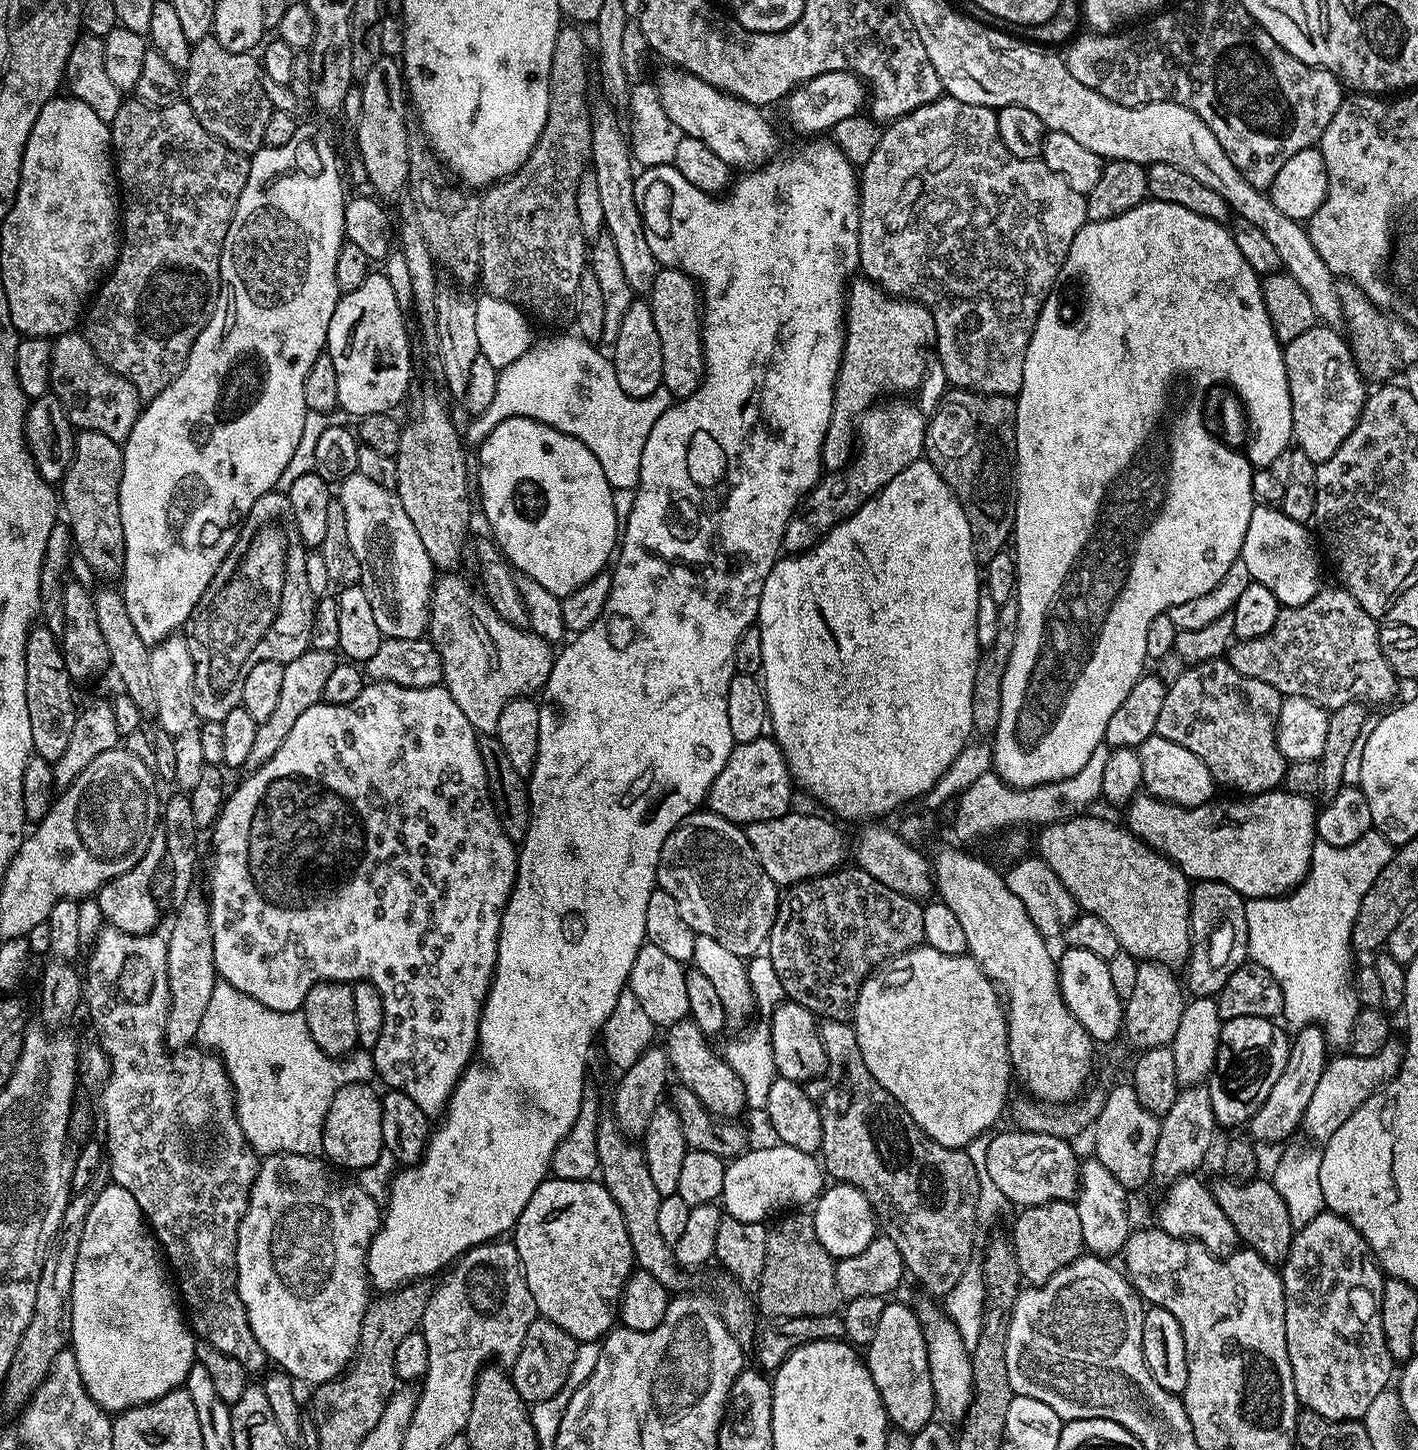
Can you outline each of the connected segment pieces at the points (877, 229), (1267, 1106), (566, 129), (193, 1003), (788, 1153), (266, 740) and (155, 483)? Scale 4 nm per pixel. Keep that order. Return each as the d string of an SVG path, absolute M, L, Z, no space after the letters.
M941 98L933 104L915 108L901 116L899 120L891 121L886 130L879 133L879 140L873 153L858 176L858 235L860 238L859 271L869 280L876 281L885 292L897 298L913 298L924 303L932 311L936 335L934 337L935 353L945 367L949 385L1015 397L1022 386L1022 370L1024 355L1032 337L1036 320L1044 305L1044 299L1054 286L1058 270L1070 250L1070 242L1074 242L1074 234L1089 223L1088 202L1085 193L1070 190L1070 186L1054 170L1050 170L1043 159L1023 160L1010 150L1000 140L997 109L987 108L981 104L963 104L961 100Z
M1309 1026L1295 1033L1286 1058L1286 1070L1282 1070L1278 1082L1274 1082L1274 1090L1270 1090L1266 1102L1251 1118L1250 1136L1253 1141L1284 1140L1291 1134L1292 1129L1299 1129L1303 1125L1306 1106L1310 1104L1310 1097L1318 1086L1318 1078L1322 1078L1324 1065L1329 1059L1330 1045L1324 1039L1323 1028Z
M564 26L561 27L560 33L556 35L556 41L554 42L554 54L552 55L552 61L550 62L550 78L548 79L548 117L546 118L546 126L542 130L542 134L538 138L538 142L536 143L536 151L532 152L530 155L528 155L528 161L525 162L525 164L520 167L517 172L513 172L510 176L508 176L505 179L496 181L495 184L491 185L487 189L488 193L483 193L483 195L480 196L480 223L478 225L478 231L480 234L480 263L478 265L478 280L481 280L482 283L484 283L484 289L483 291L487 293L487 295L493 296L494 298L502 298L506 302L510 302L511 304L515 304L517 308L523 310L525 313L528 312L556 312L559 310L560 307L563 306L564 303L571 301L573 297L575 297L576 294L576 288L580 284L580 276L584 271L586 270L586 243L583 238L582 230L579 226L579 216L578 216L578 206L575 205L575 198L576 198L576 187L580 183L582 177L585 175L584 166L586 170L586 165L591 161L592 158L592 138L594 135L592 128L592 112L590 109L588 109L588 48L590 52L590 44L587 44L586 41L584 41L584 36L580 32L581 29L576 26Z
M188 898L179 906L180 913L176 916L176 922L172 926L172 937L167 937L168 945L168 1016L162 1025L162 1036L176 1047L176 1050L184 1050L190 1042L196 1040L196 1031L202 1022L202 1014L206 1014L206 1002L210 1002L210 994L214 994L214 986L218 982L216 964L212 958L212 938L208 934L208 918L203 903L199 904L195 898Z
M779 1142L773 1143L773 1145L773 1148L753 1147L751 1150L735 1157L735 1159L725 1167L722 1208L727 1215L738 1218L742 1222L754 1222L758 1224L767 1221L767 1216L770 1215L775 1208L788 1210L793 1206L808 1206L819 1197L826 1184L826 1181L824 1181L824 1179L826 1180L826 1173L821 1161L817 1159L813 1153L794 1150L790 1146Z
M312 648L284 665L278 703L274 706L274 711L266 722L257 725L253 749L250 750L246 762L247 767L254 770L258 769L270 757L273 757L277 753L278 747L282 746L282 742L286 740L286 736L290 734L290 730L294 728L294 724L301 714L323 699L326 682L333 670L336 669L336 665L340 662L339 657L336 656L337 653L335 651L318 651Z
M302 128L297 129L293 138L290 139L290 142L286 142L285 145L278 146L277 148L265 146L251 153L246 186L242 186L242 194L236 203L236 209L232 215L230 226L226 230L226 238L222 246L222 254L220 255L220 286L216 293L214 314L210 318L208 325L204 328L204 332L198 334L198 338L194 342L194 346L188 355L188 361L184 363L184 369L178 374L178 378L174 378L174 382L170 382L170 386L166 386L166 390L162 390L162 394L158 394L143 405L140 416L136 419L136 425L132 427L132 433L128 435L127 440L123 441L124 469L122 470L122 482L120 483L120 517L122 518L122 530L124 531L124 575L122 577L122 591L124 593L124 601L126 602L126 611L129 612L130 619L134 622L134 627L138 629L138 634L142 637L142 642L146 642L149 646L163 644L173 633L183 629L184 625L188 623L188 619L192 616L192 612L196 608L196 603L202 598L206 586L210 586L210 582L214 578L218 566L224 561L226 554L234 546L236 536L240 533L240 525L244 523L244 517L247 516L250 506L254 506L254 502L258 502L258 498L262 498L262 494L273 491L273 489L279 485L280 479L282 478L282 470L286 470L286 466L290 466L290 458L294 458L294 450L300 444L302 430L306 422L306 409L304 407L304 399L302 398L302 382L306 382L306 374L310 374L310 366L314 366L314 362L325 351L328 343L328 331L330 330L330 318L336 316L336 304L342 299L342 293L338 290L338 282L334 278L334 262L338 260L338 250L345 241L344 205L346 203L346 195L344 196L344 186L340 182L340 174L342 178L341 169L340 172L336 169L335 162L336 160L331 156L320 155L319 143L316 143L312 139L309 131L306 133Z

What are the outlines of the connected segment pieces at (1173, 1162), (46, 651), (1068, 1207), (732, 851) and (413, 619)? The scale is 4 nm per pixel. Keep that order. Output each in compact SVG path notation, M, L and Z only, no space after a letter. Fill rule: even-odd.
M1188 1086L1177 1091L1174 1106L1163 1113L1160 1121L1158 1146L1154 1152L1153 1173L1157 1177L1179 1178L1197 1171L1196 1167L1204 1160L1208 1147L1212 1144L1212 1131L1217 1131L1216 1115L1207 1087Z
M42 622L29 627L26 646L26 710L30 710L30 734L32 750L35 755L56 761L62 758L62 750L66 750L70 742L70 730L74 730L74 722L78 715L78 707L72 701L72 684L64 653L58 643L58 637L50 634L50 630Z
M1071 1199L1050 1200L1042 1205L1025 1207L1020 1213L1013 1232L1010 1232L1010 1238L1016 1249L1021 1277L1029 1285L1046 1283L1055 1272L1080 1259L1085 1251L1082 1222Z
M697 810L691 816L686 817L684 823L677 824L675 830L666 838L666 842L660 851L660 860L656 863L656 883L659 891L670 894L674 898L674 902L678 902L678 911L682 913L682 919L686 921L686 926L690 926L697 936L705 936L706 938L714 938L714 942L722 942L722 946L726 946L726 950L730 950L730 954L741 958L749 958L756 951L763 949L768 942L768 933L772 931L774 919L776 917L776 892L778 885L764 875L764 871L755 859L750 855L748 846L748 837L745 829L739 824L732 823L731 820L722 818L711 810Z
M359 474L348 476L339 488L338 499L346 514L346 534L360 563L359 587L364 588L366 598L370 598L374 622L378 622L381 637L421 639L425 635L426 625L430 619L434 565L426 554L426 546L422 546L422 538L418 538L418 530L414 530L414 522L406 518L406 510L402 510L402 502L393 489L378 486L378 482L370 482L370 478Z

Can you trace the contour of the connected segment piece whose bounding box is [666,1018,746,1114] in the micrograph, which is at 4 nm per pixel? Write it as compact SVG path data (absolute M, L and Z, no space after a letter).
M691 1018L676 1021L667 1029L668 1044L667 1054L671 1067L680 1075L683 1087L695 1094L702 1103L716 1114L740 1114L736 1112L745 1111L744 1088L734 1074L734 1070L727 1059L718 1057L712 1053L709 1037L702 1034L702 1030Z

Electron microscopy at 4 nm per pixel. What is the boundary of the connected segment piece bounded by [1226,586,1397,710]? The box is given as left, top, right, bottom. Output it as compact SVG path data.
M1336 586L1333 592L1324 592L1324 590L1317 591L1316 597L1310 602L1303 604L1300 608L1281 607L1278 618L1270 631L1253 640L1236 640L1235 643L1229 647L1226 653L1226 659L1229 664L1234 666L1234 670L1238 670L1238 674L1242 674L1246 678L1258 678L1258 682L1266 682L1270 686L1274 686L1274 690L1278 690L1281 697L1304 696L1307 700L1313 700L1315 704L1319 704L1320 707L1325 710L1335 710L1344 704L1363 700L1380 700L1384 696L1384 688L1388 688L1391 684L1395 685L1397 683L1396 675L1392 672L1380 649L1380 634L1377 621L1372 620L1370 614L1366 614L1366 610L1362 610L1362 606L1358 606L1356 599L1340 586Z

